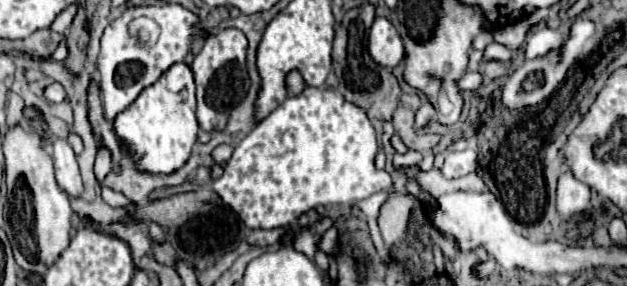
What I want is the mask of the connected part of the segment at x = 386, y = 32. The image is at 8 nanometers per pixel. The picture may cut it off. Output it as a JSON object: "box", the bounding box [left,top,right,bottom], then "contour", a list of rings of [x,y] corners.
{"box":[369,17,403,69],"contour":[[[375,17],[369,31],[369,55],[383,67],[393,69],[403,61],[403,41],[385,17]]]}

